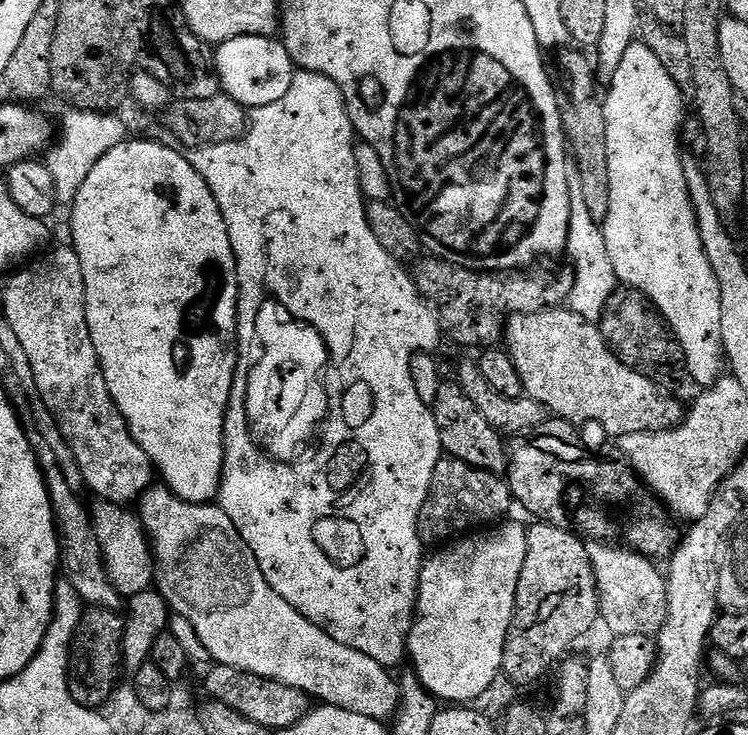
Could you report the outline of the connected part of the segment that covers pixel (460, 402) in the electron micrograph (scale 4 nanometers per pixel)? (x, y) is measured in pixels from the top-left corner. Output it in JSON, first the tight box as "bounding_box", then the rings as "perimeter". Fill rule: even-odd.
{"bounding_box":[430,382,510,474],"perimeter":[[[441,382],[438,386],[437,400],[430,407],[438,422],[440,447],[451,459],[461,460],[475,468],[497,474],[507,469],[510,452],[506,447],[505,437],[492,428],[490,422],[486,422],[486,418],[482,418],[478,406],[474,406],[474,402],[466,398],[460,383]]]}

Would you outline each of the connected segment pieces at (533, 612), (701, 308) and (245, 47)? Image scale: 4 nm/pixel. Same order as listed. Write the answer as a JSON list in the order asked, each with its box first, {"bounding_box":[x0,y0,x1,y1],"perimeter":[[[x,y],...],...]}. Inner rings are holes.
[{"bounding_box":[502,522,600,686],"perimeter":[[[543,522],[533,523],[528,528],[528,549],[526,550],[526,562],[522,566],[522,574],[518,578],[518,594],[516,595],[516,609],[512,615],[510,622],[510,630],[506,638],[506,646],[504,647],[504,667],[502,669],[503,675],[507,676],[509,682],[517,686],[523,684],[532,684],[535,680],[540,680],[552,668],[552,663],[559,661],[561,658],[569,655],[568,648],[572,648],[588,631],[591,630],[595,624],[598,624],[598,617],[600,614],[600,592],[596,589],[596,579],[592,573],[592,563],[588,557],[588,544],[575,531],[559,528],[553,524],[546,524]]]},{"bounding_box":[602,42,725,386],"perimeter":[[[639,42],[632,43],[626,54],[623,55],[622,64],[614,74],[611,83],[607,85],[608,97],[603,97],[603,106],[606,118],[606,147],[609,155],[610,170],[610,206],[609,214],[602,225],[606,240],[606,248],[609,250],[610,260],[614,266],[614,274],[617,281],[623,287],[634,287],[635,289],[644,289],[652,299],[660,304],[660,308],[667,313],[668,319],[676,326],[680,337],[683,337],[684,348],[687,349],[688,357],[691,359],[687,375],[692,378],[693,382],[699,386],[711,386],[720,379],[722,375],[722,365],[725,363],[724,347],[722,346],[722,302],[720,298],[720,287],[718,278],[714,278],[714,270],[710,266],[710,258],[706,258],[706,250],[702,246],[702,238],[698,234],[696,225],[696,215],[692,209],[692,199],[688,193],[688,183],[684,173],[684,162],[682,151],[680,152],[680,123],[684,120],[684,107],[686,101],[684,96],[679,92],[678,86],[675,85],[673,78],[666,72],[662,63],[651,53],[644,44]]]},{"bounding_box":[215,36,294,110],"perimeter":[[[239,36],[215,49],[215,73],[221,89],[244,105],[245,109],[251,110],[270,106],[270,102],[283,98],[286,90],[290,90],[294,65],[279,39],[271,36]]]}]

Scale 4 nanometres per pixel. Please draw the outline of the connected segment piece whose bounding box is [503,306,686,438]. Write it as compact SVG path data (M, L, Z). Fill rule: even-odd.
M553 306L543 312L531 312L530 314L516 312L512 316L509 316L506 321L503 339L506 341L506 350L510 354L514 366L518 370L518 374L522 378L522 386L524 387L525 393L527 393L529 397L532 395L533 397L531 399L544 407L553 417L566 420L568 423L577 426L583 426L583 424L588 424L593 420L594 423L601 424L613 438L619 438L626 434L661 432L663 428L675 428L686 415L685 405L682 406L674 397L667 396L667 394L664 393L667 391L665 391L661 385L656 384L655 381L636 372L635 368L623 364L623 362L613 354L611 348L608 347L603 334L600 333L599 327L597 327L595 323L587 321L586 318L582 318L578 314L572 312L571 308L568 306Z

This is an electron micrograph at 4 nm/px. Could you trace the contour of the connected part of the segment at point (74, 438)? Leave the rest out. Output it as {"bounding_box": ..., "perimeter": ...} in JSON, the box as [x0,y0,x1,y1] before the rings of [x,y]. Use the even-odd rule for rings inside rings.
{"bounding_box":[2,246,154,506],"perimeter":[[[65,246],[47,252],[3,281],[2,316],[14,328],[14,333],[18,334],[18,339],[22,342],[22,349],[26,350],[37,383],[37,394],[57,420],[66,442],[70,444],[84,475],[87,491],[94,492],[100,500],[128,506],[131,505],[128,504],[131,500],[132,503],[139,501],[144,491],[153,487],[154,465],[146,450],[142,450],[142,446],[138,446],[133,438],[128,423],[122,418],[106,386],[106,378],[100,369],[100,359],[90,338],[90,326],[86,322],[86,282],[82,278],[82,262],[75,248]]]}

